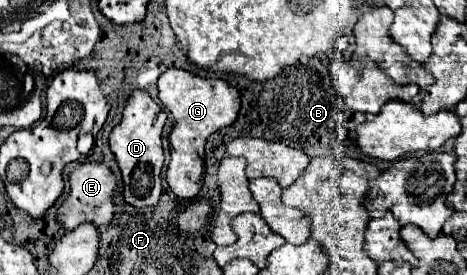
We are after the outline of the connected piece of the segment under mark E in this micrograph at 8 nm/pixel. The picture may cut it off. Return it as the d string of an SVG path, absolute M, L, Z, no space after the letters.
M87 161L87 163L81 163L77 169L71 171L69 185L71 185L69 197L63 201L63 205L57 211L57 221L67 231L79 227L83 221L89 221L89 223L93 223L97 227L111 223L113 213L115 213L113 193L117 189L117 183L115 183L113 171L103 161Z

